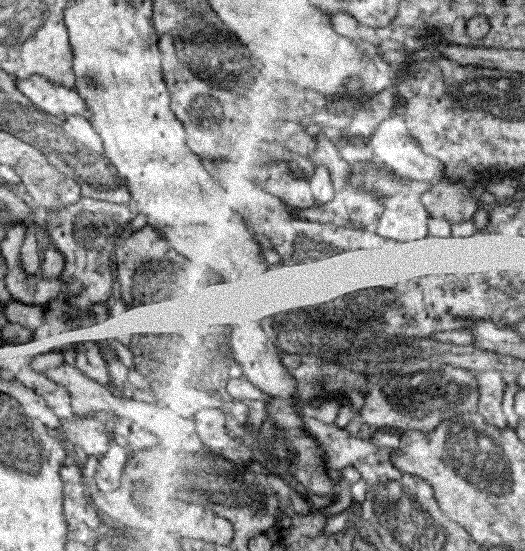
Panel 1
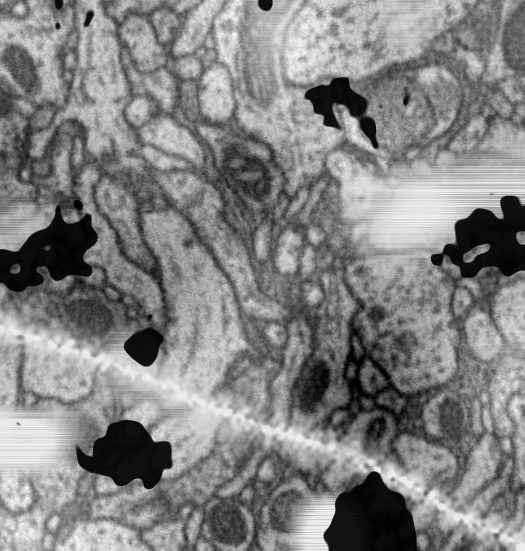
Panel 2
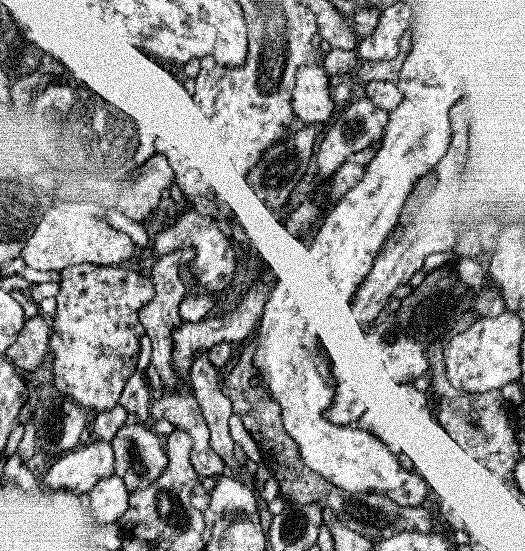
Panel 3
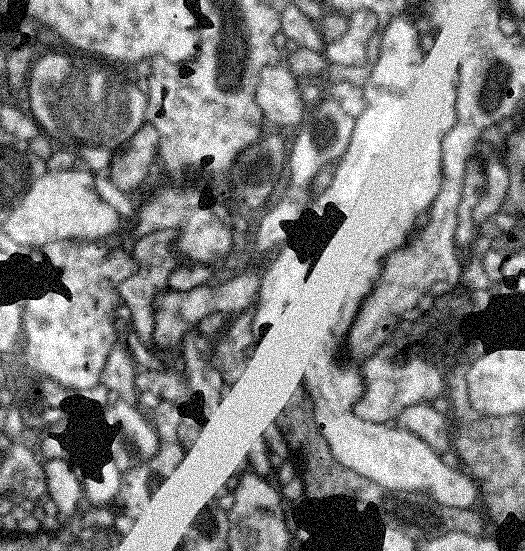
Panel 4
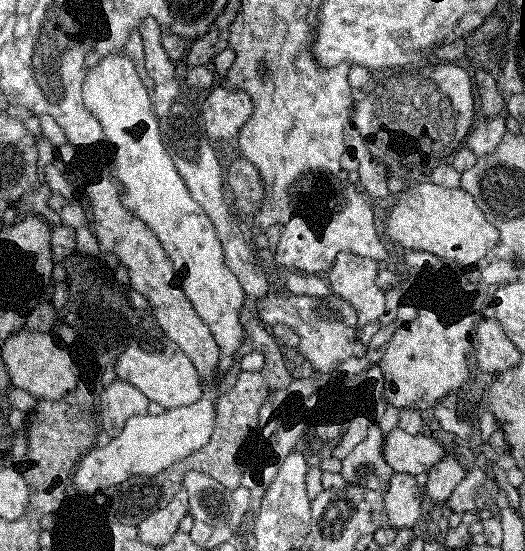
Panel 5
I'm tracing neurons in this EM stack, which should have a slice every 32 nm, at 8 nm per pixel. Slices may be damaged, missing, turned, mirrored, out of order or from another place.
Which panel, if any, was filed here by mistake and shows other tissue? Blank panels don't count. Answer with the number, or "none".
1

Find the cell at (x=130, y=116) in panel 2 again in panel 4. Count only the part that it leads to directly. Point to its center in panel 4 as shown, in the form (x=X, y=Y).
(x=352, y=103)

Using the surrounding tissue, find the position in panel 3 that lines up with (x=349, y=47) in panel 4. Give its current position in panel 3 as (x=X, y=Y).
(x=381, y=42)

